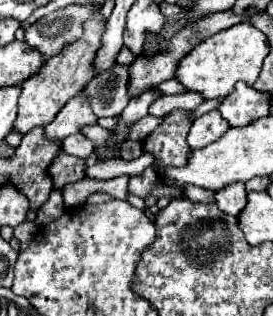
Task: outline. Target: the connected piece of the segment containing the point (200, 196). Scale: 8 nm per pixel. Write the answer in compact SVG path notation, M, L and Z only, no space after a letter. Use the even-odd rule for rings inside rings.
M185 186L183 188L183 192L185 192L185 196L187 198L191 198L193 202L215 202L215 192L211 192L211 190L203 190L201 186Z

